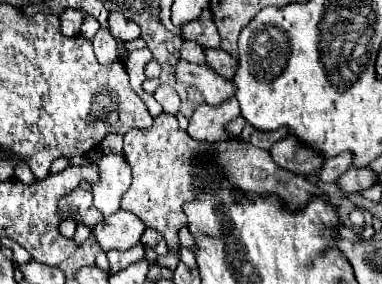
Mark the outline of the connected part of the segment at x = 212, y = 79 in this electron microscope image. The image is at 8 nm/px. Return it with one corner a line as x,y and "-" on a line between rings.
178,61
176,81
196,87
210,105
218,105
224,99
234,97
234,91
236,91
232,81
224,81
208,65
194,65
188,61

